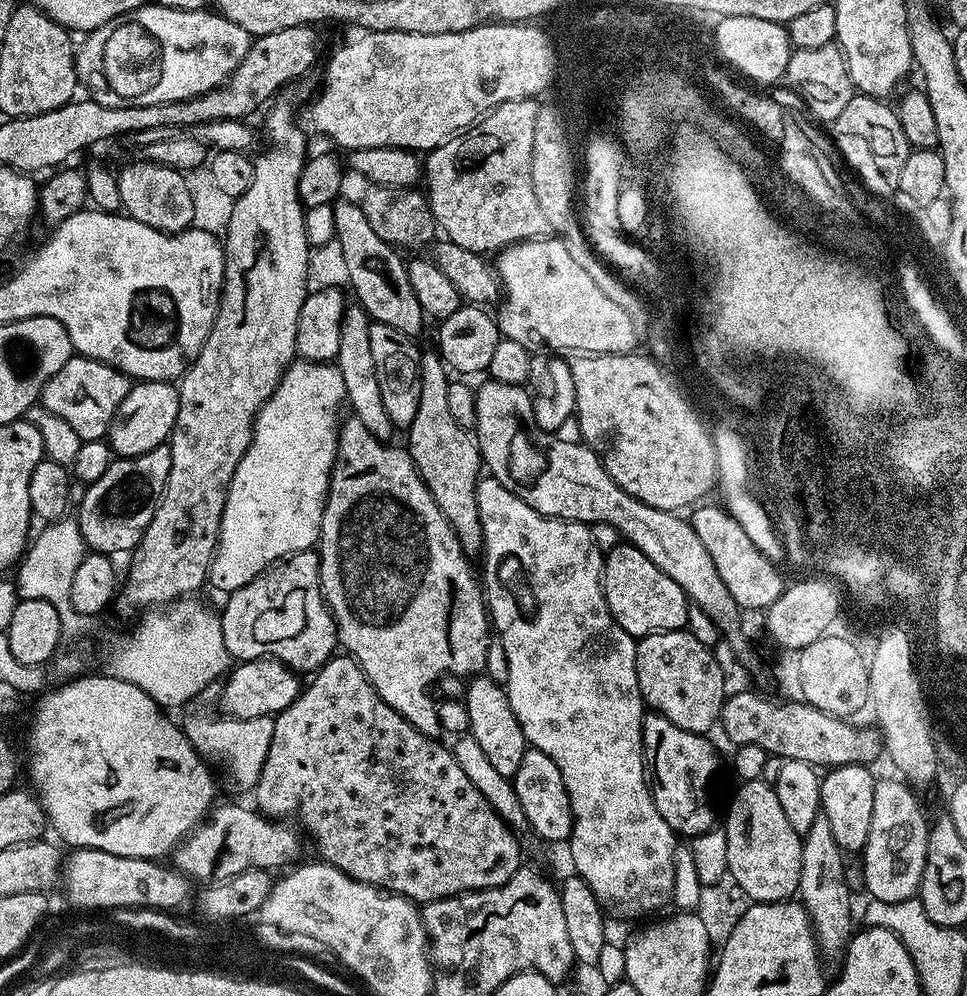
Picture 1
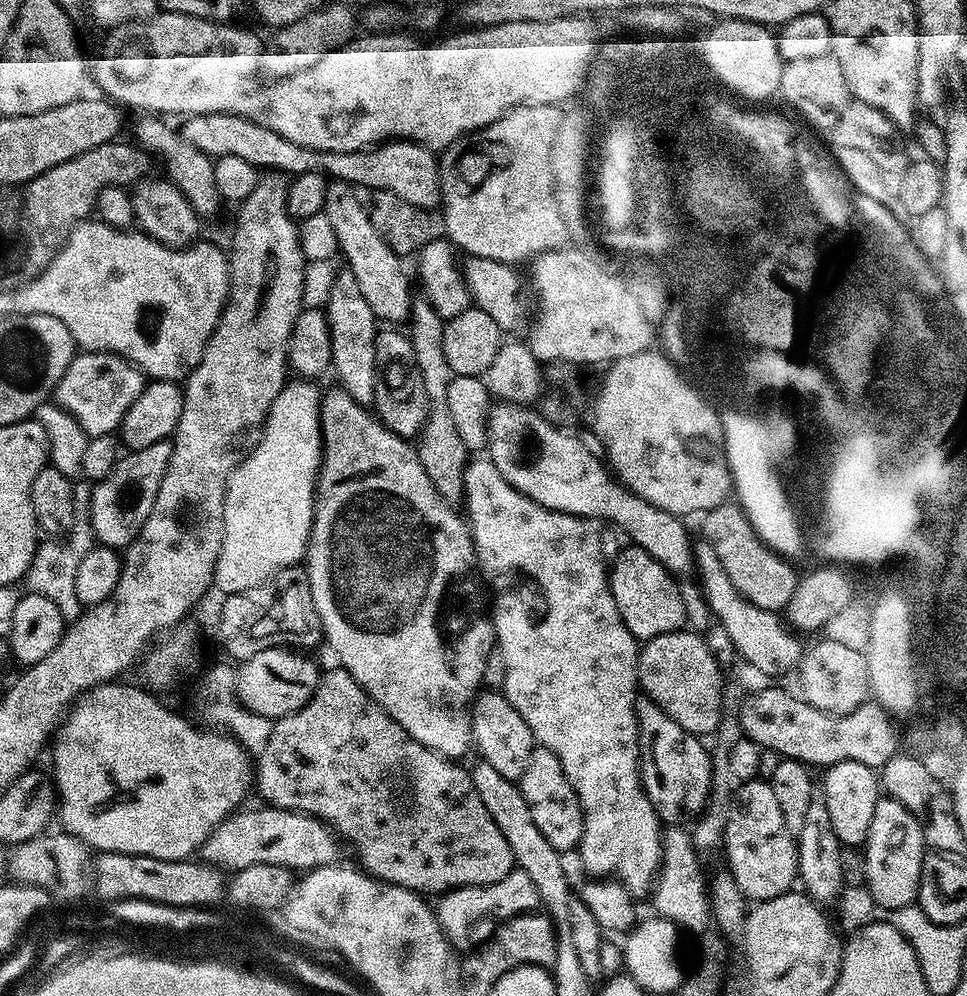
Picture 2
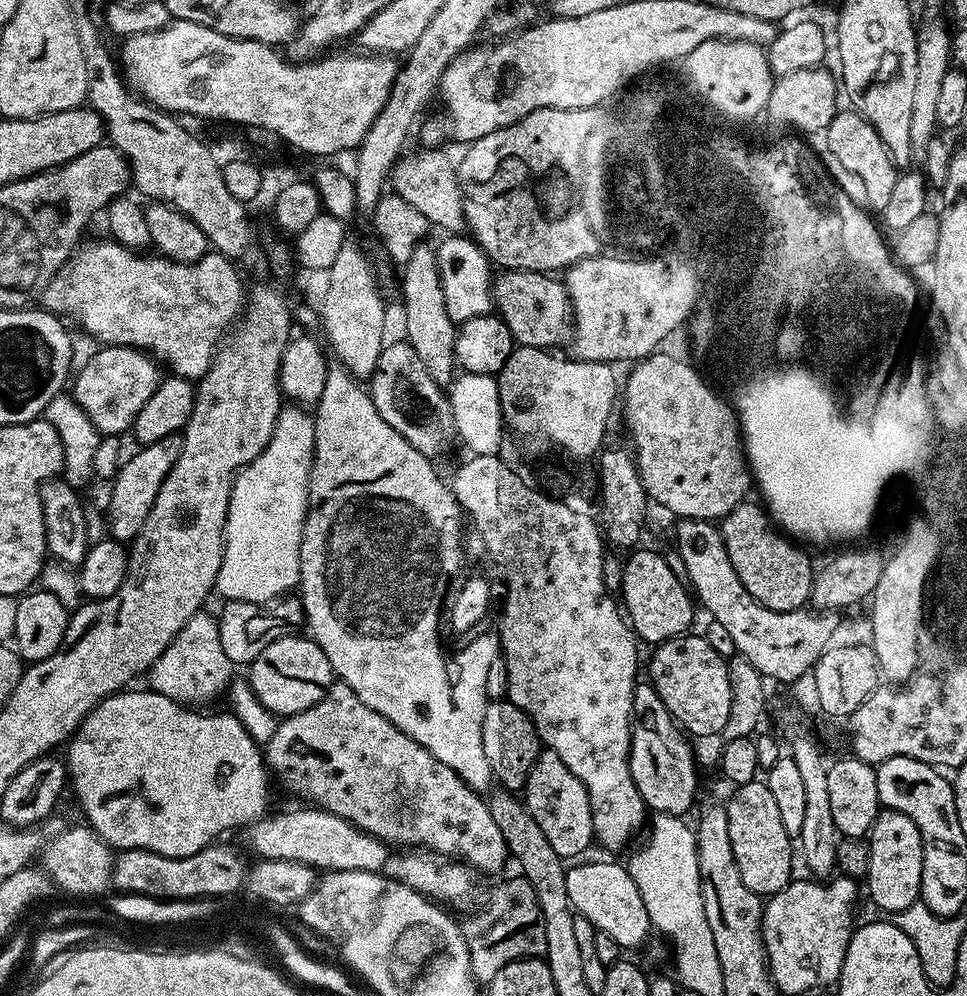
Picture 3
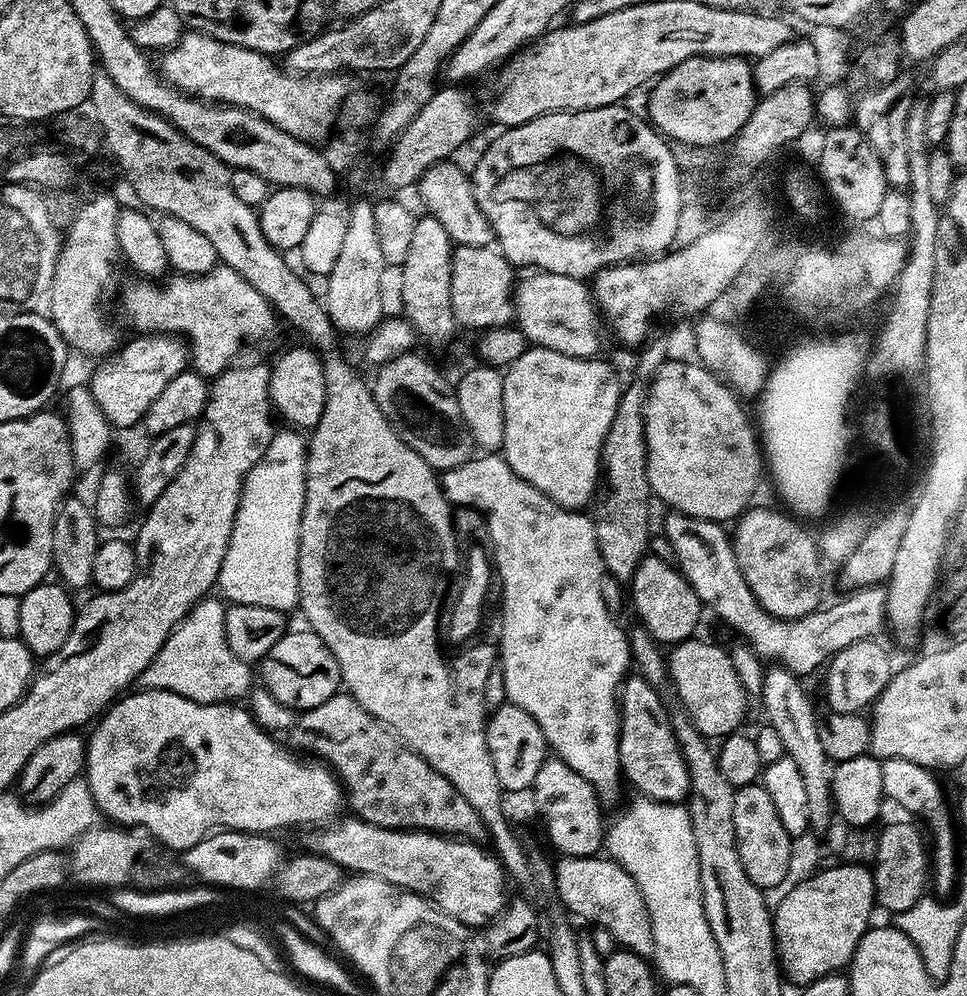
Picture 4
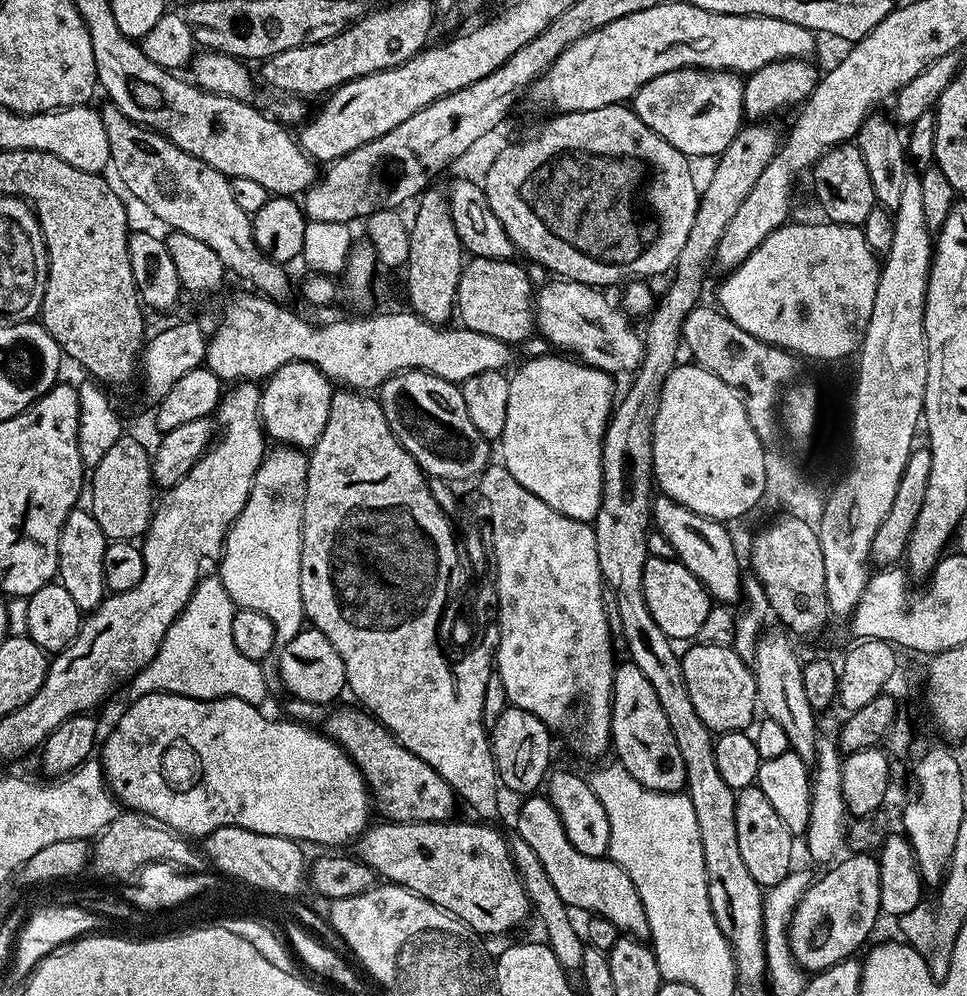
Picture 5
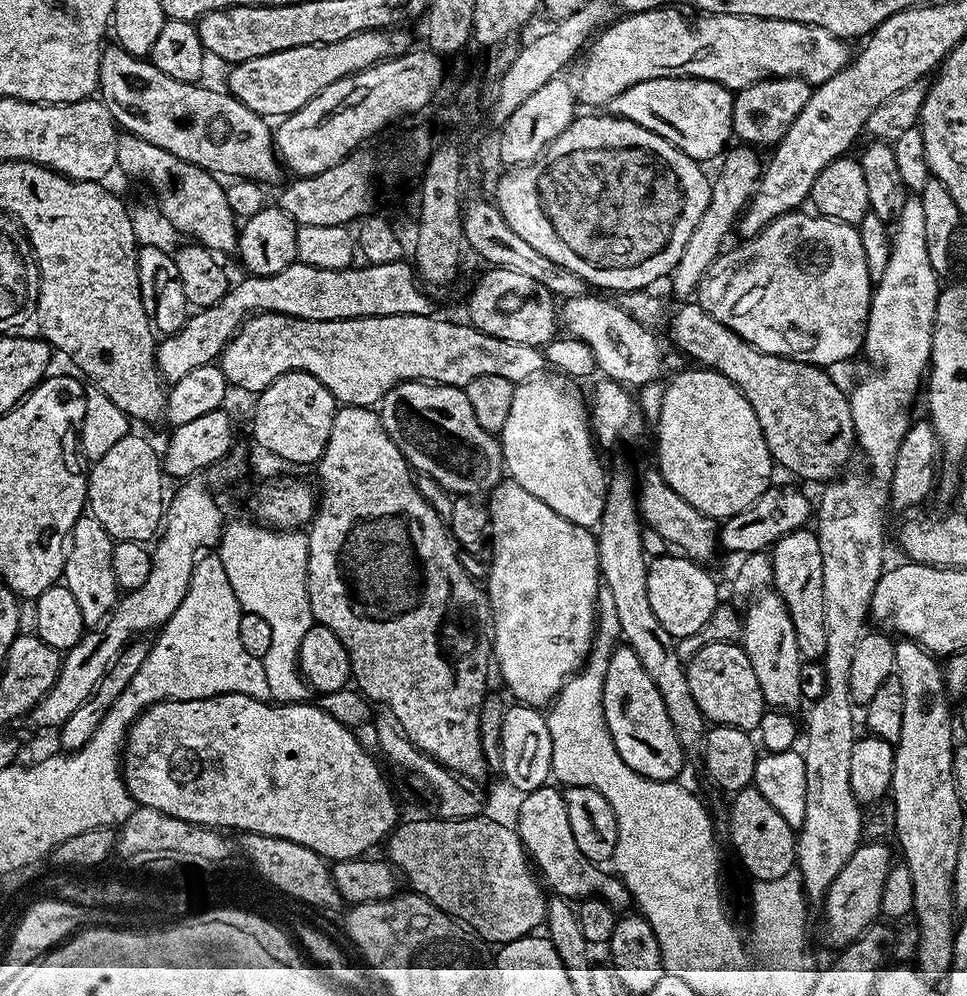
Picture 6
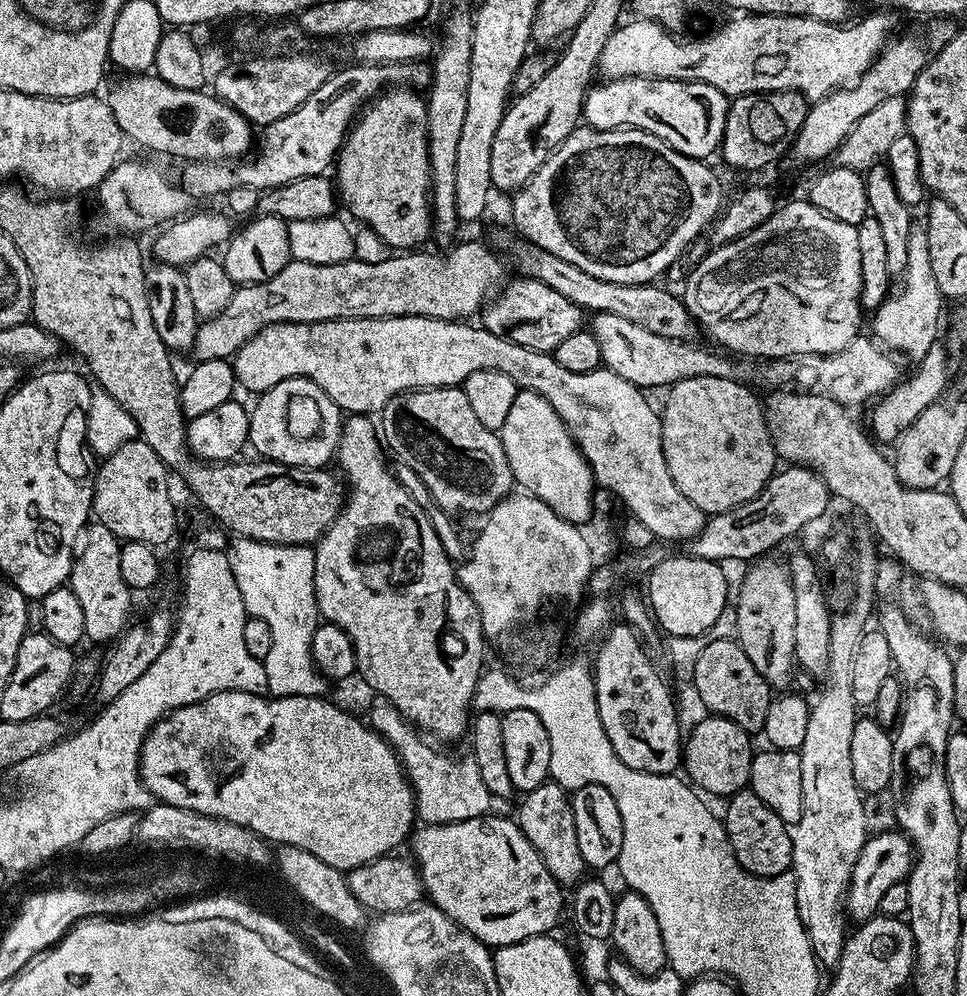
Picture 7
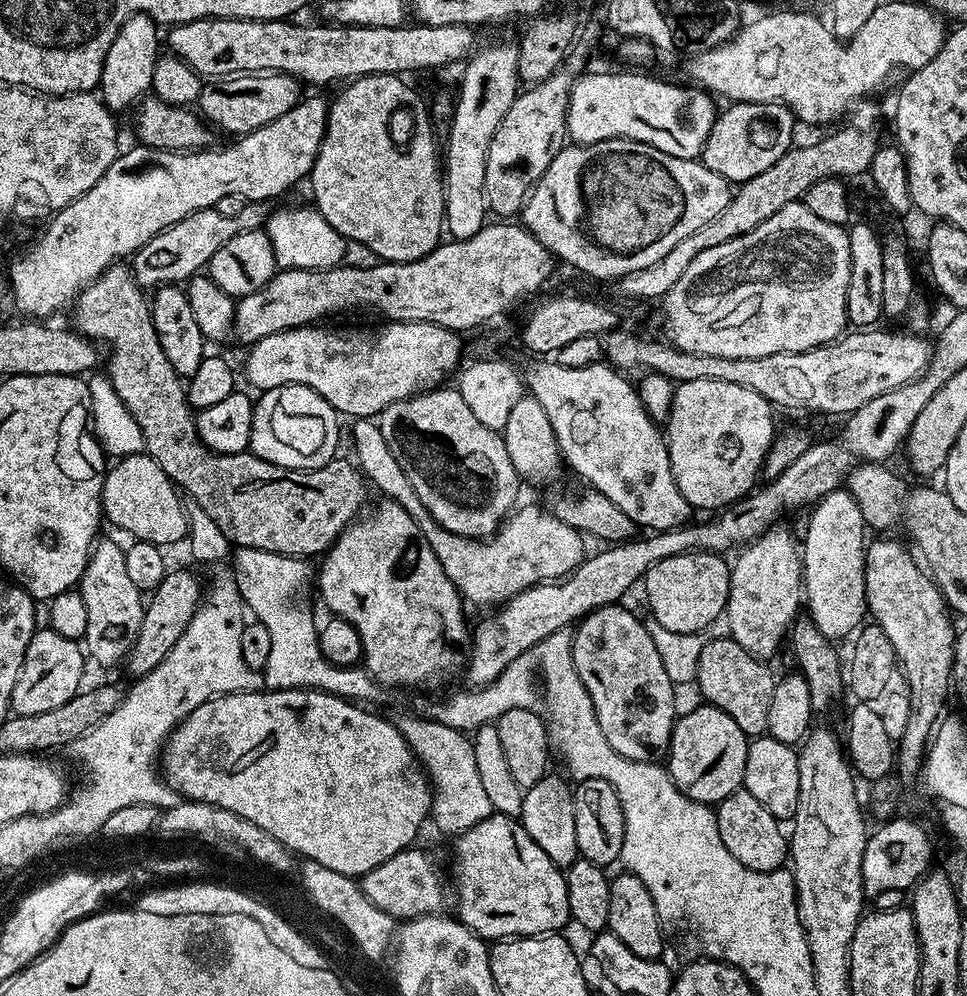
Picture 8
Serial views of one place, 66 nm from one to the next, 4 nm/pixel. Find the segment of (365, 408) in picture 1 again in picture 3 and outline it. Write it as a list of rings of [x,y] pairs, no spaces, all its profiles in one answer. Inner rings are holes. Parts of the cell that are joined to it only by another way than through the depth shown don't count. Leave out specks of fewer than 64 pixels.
[[[352,238],[345,239],[344,245],[328,268],[330,286],[326,302],[319,311],[320,328],[328,338],[327,347],[332,347],[331,355],[350,370],[357,380],[367,381],[374,374],[378,354],[382,354],[384,337],[384,300],[376,285],[376,276],[368,265],[368,256],[360,249],[360,244]]]

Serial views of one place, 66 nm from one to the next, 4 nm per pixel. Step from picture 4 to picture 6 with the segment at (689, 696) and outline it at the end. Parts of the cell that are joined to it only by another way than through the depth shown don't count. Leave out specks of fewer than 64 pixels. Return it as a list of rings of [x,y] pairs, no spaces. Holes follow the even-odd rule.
[[[722,640],[702,646],[692,659],[687,661],[686,671],[690,694],[694,702],[698,702],[698,710],[705,721],[716,726],[725,724],[731,728],[741,728],[749,734],[759,729],[766,711],[762,686],[758,686],[754,666],[750,666],[750,658],[746,658],[739,643]]]

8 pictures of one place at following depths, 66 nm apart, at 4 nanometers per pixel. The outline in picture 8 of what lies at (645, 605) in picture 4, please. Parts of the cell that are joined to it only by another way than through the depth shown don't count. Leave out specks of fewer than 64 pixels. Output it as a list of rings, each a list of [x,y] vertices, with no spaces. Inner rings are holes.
[[[683,552],[662,562],[654,562],[642,577],[642,589],[648,599],[651,619],[674,632],[703,633],[719,615],[726,612],[730,590],[730,564],[723,555],[714,552]]]

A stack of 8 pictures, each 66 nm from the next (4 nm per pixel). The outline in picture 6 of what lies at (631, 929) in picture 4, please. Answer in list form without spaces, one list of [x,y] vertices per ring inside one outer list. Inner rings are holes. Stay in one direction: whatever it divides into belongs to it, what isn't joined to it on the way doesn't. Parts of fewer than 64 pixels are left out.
[[[545,786],[533,792],[523,793],[521,808],[518,810],[518,822],[516,832],[520,835],[520,841],[524,843],[524,850],[528,853],[535,871],[542,877],[543,883],[551,891],[569,902],[579,902],[590,896],[598,896],[614,909],[624,910],[630,904],[628,888],[620,881],[619,876],[605,870],[601,865],[590,862],[582,850],[578,850],[578,842],[574,842],[574,830],[570,830],[570,814],[566,814],[566,802],[564,793],[559,787]]]

